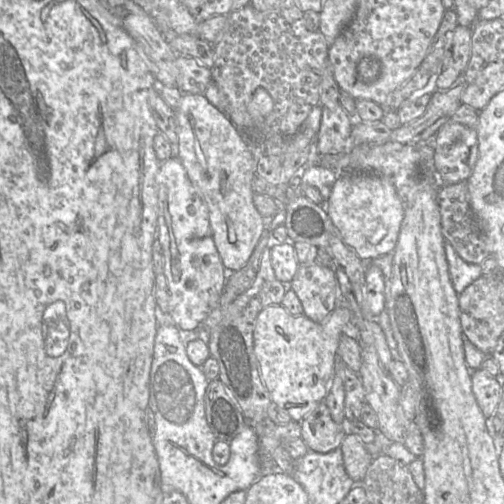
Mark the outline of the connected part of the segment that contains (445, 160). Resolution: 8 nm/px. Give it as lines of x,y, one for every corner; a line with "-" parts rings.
461,104
431,140
434,148
434,165
441,186
467,181
472,174
478,159
478,116
479,112
474,108

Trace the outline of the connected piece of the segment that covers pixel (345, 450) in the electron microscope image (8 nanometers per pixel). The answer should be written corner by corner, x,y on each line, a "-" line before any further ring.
346,434
341,444
344,468
355,484
361,484
372,463
373,456
358,435

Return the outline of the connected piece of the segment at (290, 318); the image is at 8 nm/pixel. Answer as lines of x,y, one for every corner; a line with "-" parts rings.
282,304
268,305
258,314
253,331
253,345
260,379
268,390
272,402
285,410
293,421
302,421
327,395
336,371
339,338
350,330
350,319
351,313
344,306
337,306
321,322
315,322
303,313
293,315

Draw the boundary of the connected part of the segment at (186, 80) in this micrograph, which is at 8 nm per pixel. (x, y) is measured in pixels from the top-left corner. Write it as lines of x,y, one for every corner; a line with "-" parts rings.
177,55
176,66
178,69
176,87
183,94
204,94
213,81
210,69
194,58

